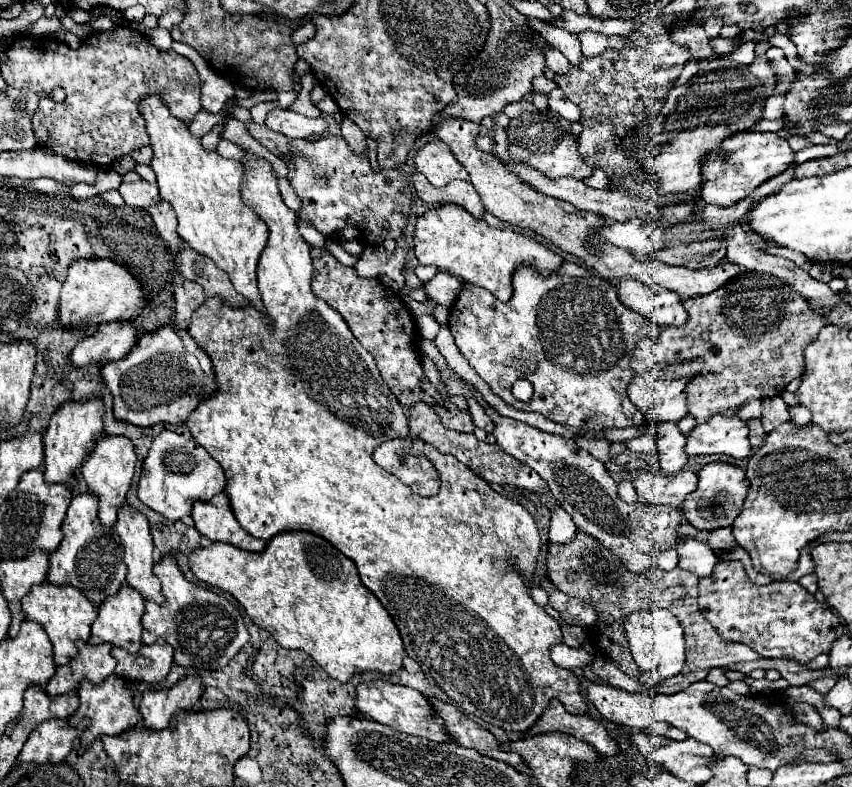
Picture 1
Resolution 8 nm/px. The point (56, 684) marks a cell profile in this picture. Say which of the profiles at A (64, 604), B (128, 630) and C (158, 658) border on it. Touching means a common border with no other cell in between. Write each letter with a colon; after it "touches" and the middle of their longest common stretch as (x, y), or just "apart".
A: touches (76, 651)
B: touches (99, 644)
C: touches (113, 657)

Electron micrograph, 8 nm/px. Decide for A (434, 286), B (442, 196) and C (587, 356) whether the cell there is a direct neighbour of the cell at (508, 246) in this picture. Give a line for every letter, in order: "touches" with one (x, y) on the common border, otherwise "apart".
A: touches (456, 276)
B: touches (460, 207)
C: touches (512, 281)

